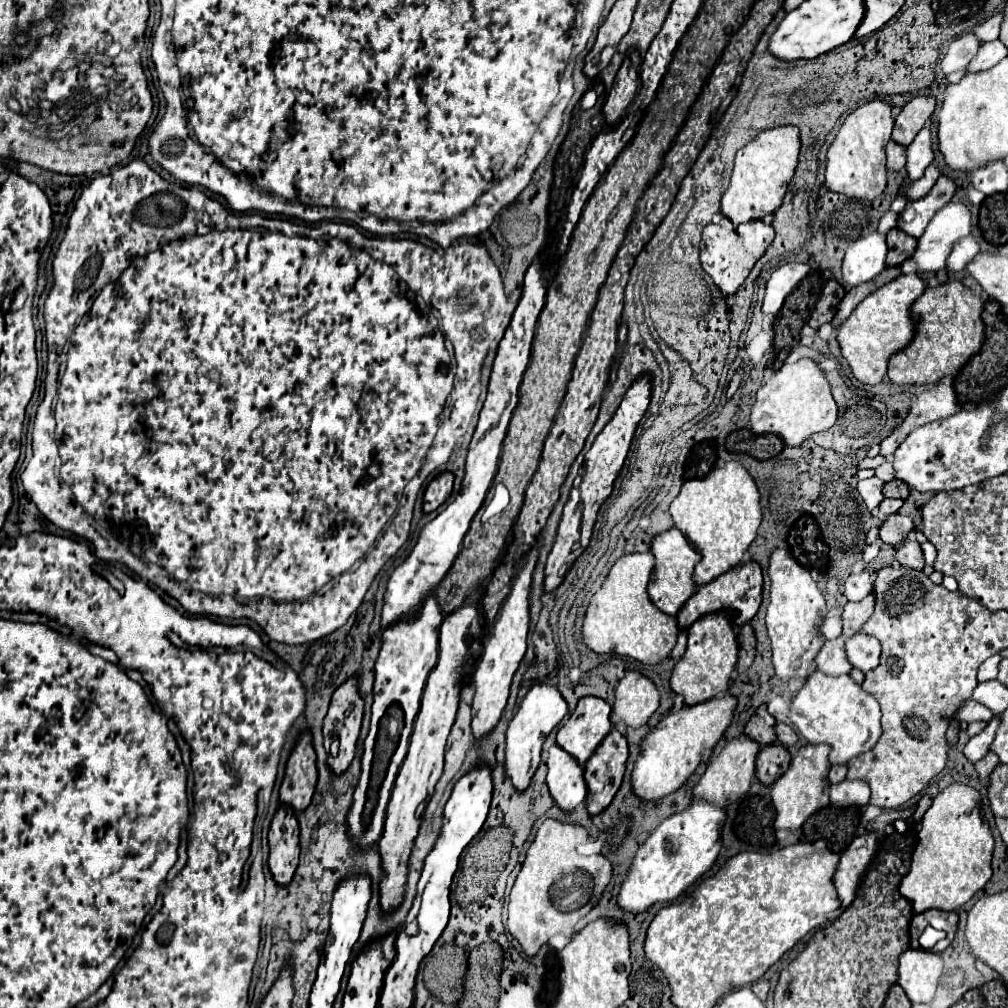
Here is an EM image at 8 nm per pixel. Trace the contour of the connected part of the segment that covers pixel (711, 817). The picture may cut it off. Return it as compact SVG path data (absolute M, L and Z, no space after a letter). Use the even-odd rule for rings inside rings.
M693 801L689 809L667 817L639 847L627 879L617 895L617 905L627 913L643 913L655 903L671 903L705 875L721 851L721 827L725 811L717 805Z

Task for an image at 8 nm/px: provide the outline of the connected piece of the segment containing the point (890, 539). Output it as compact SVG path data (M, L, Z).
M899 513L889 515L881 527L879 527L879 539L887 545L897 545L901 543L901 539L905 539L909 533L913 533L913 521L911 517L903 517Z

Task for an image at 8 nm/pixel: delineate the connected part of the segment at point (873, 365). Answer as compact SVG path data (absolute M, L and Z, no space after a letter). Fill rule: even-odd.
M917 273L899 275L891 283L865 297L855 307L851 317L839 327L837 341L841 347L841 355L849 363L855 379L865 385L877 385L885 379L889 357L901 351L913 339L915 321L909 317L909 307L925 291L925 287L927 285Z

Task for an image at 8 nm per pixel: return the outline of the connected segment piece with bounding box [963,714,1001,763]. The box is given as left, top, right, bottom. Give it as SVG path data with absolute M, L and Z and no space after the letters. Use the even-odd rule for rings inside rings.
M1001 714L995 715L991 721L985 725L985 729L983 729L979 735L971 737L963 749L963 753L969 761L975 763L979 761L981 757L985 757L985 753L989 751L989 745L991 745L993 739L995 739L995 733L997 733L997 727L999 727L1000 721Z

